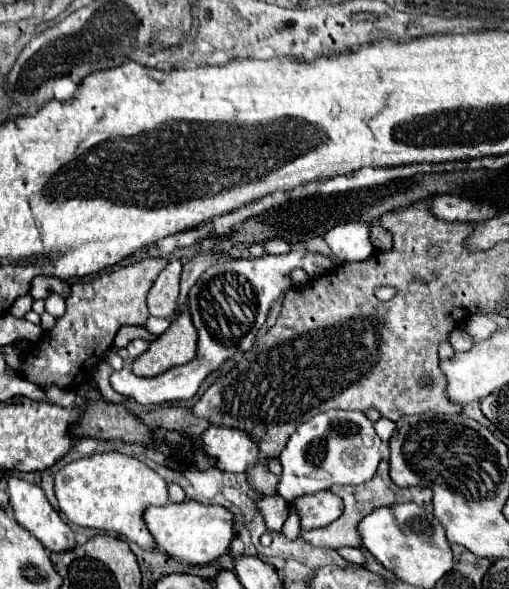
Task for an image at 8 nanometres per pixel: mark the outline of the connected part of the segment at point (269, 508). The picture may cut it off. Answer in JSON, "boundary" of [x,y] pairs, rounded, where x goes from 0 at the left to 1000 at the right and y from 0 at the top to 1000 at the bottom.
{"boundary":[[[519,840],[503,851],[511,874],[530,902],[550,902],[566,878],[566,854],[550,840]]]}

